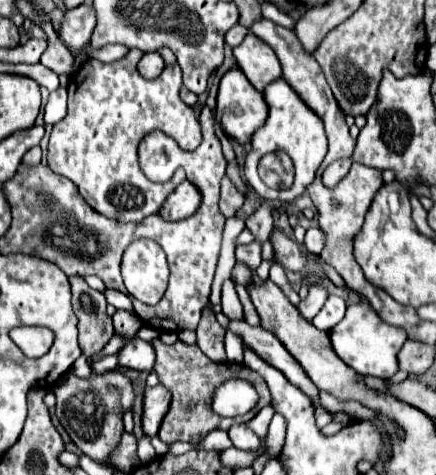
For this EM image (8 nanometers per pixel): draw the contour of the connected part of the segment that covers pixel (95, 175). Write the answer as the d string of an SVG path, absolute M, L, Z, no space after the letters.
M132 49L124 59L114 63L100 63L98 59L92 59L76 75L72 75L68 85L68 113L62 121L54 125L50 133L50 145L48 145L48 167L68 177L94 211L98 211L108 219L116 219L120 223L130 223L130 221L138 223L144 217L158 213L164 201L168 199L168 195L186 179L184 171L176 171L174 177L166 183L148 181L138 167L136 151L140 139L150 131L160 129L168 133L172 139L176 139L179 147L186 151L194 151L202 139L200 123L194 115L194 109L180 99L182 71L178 63L166 65L156 79L148 81L136 69L142 56L140 50Z

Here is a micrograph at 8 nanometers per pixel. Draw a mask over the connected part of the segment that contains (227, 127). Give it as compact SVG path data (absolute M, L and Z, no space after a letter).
M234 67L230 69L222 79L220 79L220 89L218 89L218 107L216 107L216 119L220 121L222 129L226 131L228 137L236 139L238 143L248 143L252 133L266 121L268 117L268 105L264 101L264 95L248 83L246 75Z

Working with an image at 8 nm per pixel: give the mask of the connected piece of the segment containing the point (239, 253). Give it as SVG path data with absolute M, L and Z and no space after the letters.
M260 243L250 245L238 245L236 247L236 259L254 269L254 263L260 263Z

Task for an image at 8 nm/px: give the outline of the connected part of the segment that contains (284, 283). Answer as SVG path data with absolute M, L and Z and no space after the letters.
M273 263L269 271L269 278L274 281L281 289L284 294L288 297L292 304L298 304L300 302L300 297L297 292L295 292L288 280L286 279L285 273L281 265Z

